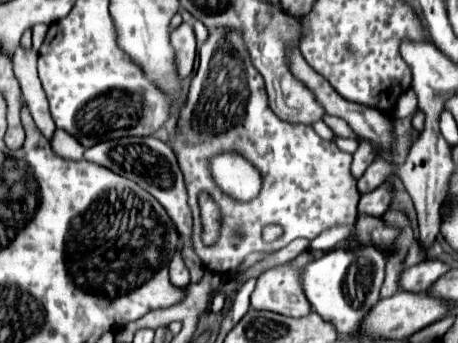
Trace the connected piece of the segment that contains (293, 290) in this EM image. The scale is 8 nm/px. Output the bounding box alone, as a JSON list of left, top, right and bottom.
[250,251,314,317]

